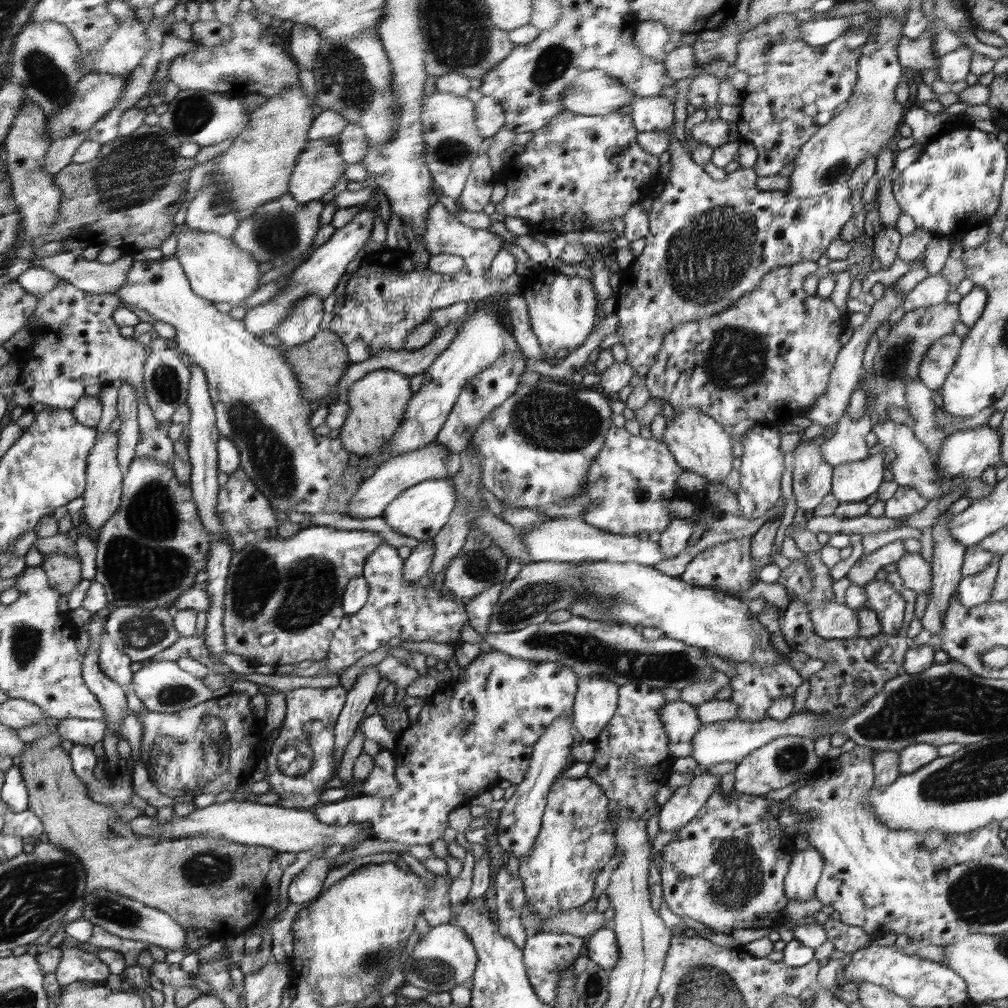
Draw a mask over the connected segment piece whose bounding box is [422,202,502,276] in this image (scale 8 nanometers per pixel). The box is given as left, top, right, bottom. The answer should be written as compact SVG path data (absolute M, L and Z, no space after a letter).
M441 203L432 204L430 211L426 214L426 232L424 232L424 246L430 255L448 253L462 256L464 267L476 276L489 273L494 256L502 248L502 239L498 234L486 229L476 230L464 226L456 216L450 214L447 208Z

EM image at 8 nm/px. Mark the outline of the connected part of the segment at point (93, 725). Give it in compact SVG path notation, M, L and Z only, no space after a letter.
M65 718L57 725L57 733L74 745L92 747L102 741L105 722L102 720L86 720L79 718Z

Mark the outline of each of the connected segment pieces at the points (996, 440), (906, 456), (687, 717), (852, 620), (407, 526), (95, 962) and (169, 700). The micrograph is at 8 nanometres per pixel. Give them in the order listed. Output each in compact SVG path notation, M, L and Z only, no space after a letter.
M990 426L956 430L938 449L938 464L955 478L981 476L988 466L1002 464L1002 434Z
M888 420L886 422L880 422L880 424L873 424L871 431L877 437L878 449L884 451L892 449L896 453L892 472L893 478L898 483L898 486L912 487L914 490L918 490L928 501L937 496L942 497L946 495L946 491L942 492L942 487L940 487L940 475L934 469L934 463L930 459L930 453L926 452L924 443L916 438L913 428L910 428L904 423L894 423Z
M680 699L667 701L666 705L662 705L661 718L669 737L669 754L674 758L692 756L694 735L703 725L696 706Z
M828 602L810 610L808 616L814 624L815 633L826 640L858 637L856 610L845 604Z
M444 479L426 480L416 486L406 489L397 499L394 499L381 516L386 520L386 524L402 534L411 536L418 541L433 539L445 524L452 518L453 511L456 510L457 500L454 487Z
M61 945L61 957L56 969L58 986L79 980L104 981L111 976L110 968L99 956L82 948Z
M161 660L148 663L134 672L133 682L137 697L147 710L152 712L177 713L206 699L214 698L211 688L204 684L204 680L182 670L175 661Z

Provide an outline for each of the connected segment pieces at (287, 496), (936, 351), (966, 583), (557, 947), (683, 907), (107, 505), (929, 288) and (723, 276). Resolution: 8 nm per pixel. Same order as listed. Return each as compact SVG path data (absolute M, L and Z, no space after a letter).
M175 257L150 261L147 264L132 262L125 275L125 282L115 293L121 303L138 307L155 320L174 327L178 348L190 356L204 370L210 397L215 409L218 432L234 443L240 451L240 468L246 468L246 475L258 480L258 489L270 496L274 510L285 513L290 510L306 512L311 516L319 512L339 512L349 514L350 497L360 487L360 482L340 486L338 479L348 469L350 452L341 440L328 435L312 434L308 426L310 402L302 397L302 386L294 376L293 369L284 354L275 347L266 346L257 336L251 334L242 318L234 319L230 313L220 312L212 301L204 300L192 290L189 278Z
M956 334L938 340L921 361L920 378L932 390L938 390L946 380L961 350L963 338Z
M995 555L986 570L982 570L978 575L962 577L957 586L958 602L962 606L970 608L970 606L984 604L986 600L989 600L992 587L996 583L998 563L1000 563L1000 556Z
M540 932L528 935L527 942L522 947L525 966L528 969L529 980L536 993L546 1004L552 1006L557 998L558 983L564 975L566 963L574 963L579 957L578 952L584 946L585 937L566 934L566 932Z
M721 784L713 793L709 802L697 813L697 817L680 829L678 835L672 838L660 852L662 859L658 866L661 867L663 898L669 909L679 916L689 916L698 922L702 922L704 926L711 928L714 932L722 932L722 934L731 934L733 930L738 928L771 928L783 922L783 912L786 904L789 902L785 893L785 877L789 874L790 866L792 866L793 855L797 854L797 850L793 846L792 837L784 834L780 822L773 815L768 814L769 804L774 800L764 799L762 796L753 795L736 795L733 790L730 798L725 799L721 794Z
M110 428L105 432L98 431L94 447L90 448L86 472L88 472L88 483L82 495L84 506L81 513L86 518L86 524L92 530L98 530L116 514L122 498L122 488L124 487L124 472L118 464L118 434L112 432Z
M940 273L937 276L928 276L911 292L908 292L901 309L910 312L918 308L945 303L952 290L950 284Z
M663 95L639 97L627 107L630 118L638 131L658 132L668 135L668 155L672 168L664 181L664 188L653 199L648 214L650 232L644 237L642 254L621 271L623 286L615 291L615 314L621 344L626 347L626 363L637 375L645 375L661 354L665 335L680 324L695 322L718 315L733 307L742 296L753 292L763 277L779 266L792 266L807 261L817 262L832 240L840 237L842 226L852 218L856 210L853 192L848 183L835 185L830 192L814 198L794 198L785 191L764 191L756 188L758 176L753 168L744 168L728 174L723 181L714 180L702 166L696 164L687 148L674 134L674 102Z

